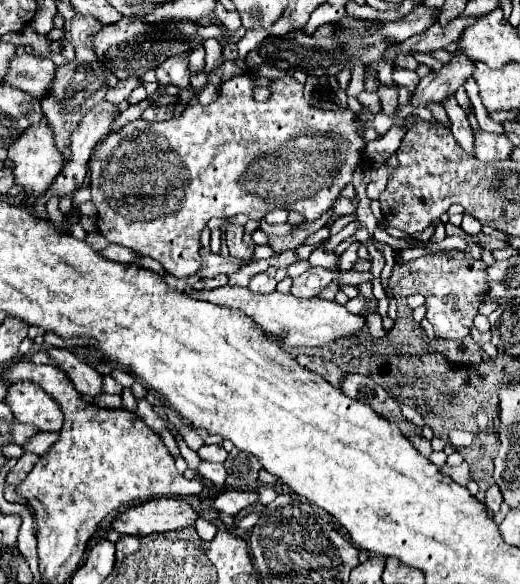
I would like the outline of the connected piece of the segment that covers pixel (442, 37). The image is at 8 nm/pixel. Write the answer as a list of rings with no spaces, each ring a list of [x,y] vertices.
[[[460,16],[452,22],[448,22],[448,26],[440,26],[440,24],[434,24],[430,26],[426,32],[406,40],[406,42],[400,42],[398,46],[392,46],[390,50],[386,50],[386,58],[388,60],[394,60],[396,54],[408,54],[410,50],[418,50],[418,52],[430,52],[430,50],[438,50],[438,48],[446,48],[450,42],[456,42],[460,40],[460,32],[472,24],[472,20],[478,20],[476,16]]]

